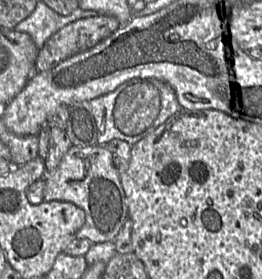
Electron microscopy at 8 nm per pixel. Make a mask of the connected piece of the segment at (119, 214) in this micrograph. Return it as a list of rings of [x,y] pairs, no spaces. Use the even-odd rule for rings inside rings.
[[[72,145],[58,166],[53,171],[46,172],[42,179],[45,181],[44,201],[71,202],[84,210],[85,223],[76,233],[76,238],[88,239],[91,243],[114,242],[128,218],[128,208],[120,173],[105,146]]]

